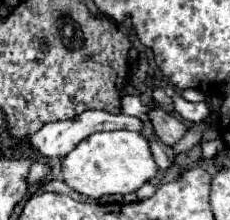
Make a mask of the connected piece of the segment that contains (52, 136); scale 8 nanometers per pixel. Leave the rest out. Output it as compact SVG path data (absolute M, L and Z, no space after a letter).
M85 111L81 115L77 115L75 119L69 121L57 121L57 123L47 123L43 125L41 131L37 131L35 135L29 135L23 143L31 145L33 149L37 149L43 157L59 157L63 159L65 155L69 155L85 137L97 133L97 131L115 131L115 129L129 129L135 133L143 131L143 121L139 117L129 117L129 115L111 115L107 111Z

